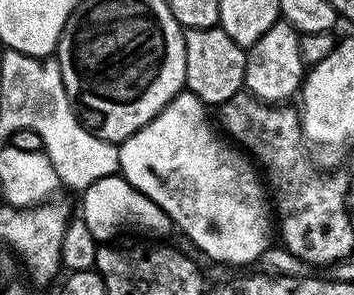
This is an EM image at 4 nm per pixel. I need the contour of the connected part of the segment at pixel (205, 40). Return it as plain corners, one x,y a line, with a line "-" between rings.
220,25
211,28
186,29
185,35
185,84
188,93
199,96
206,107
219,108
231,96
242,93
245,84
246,47
235,44

